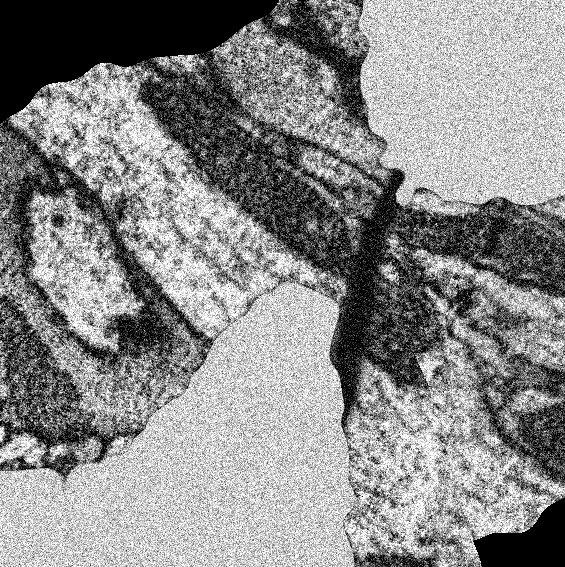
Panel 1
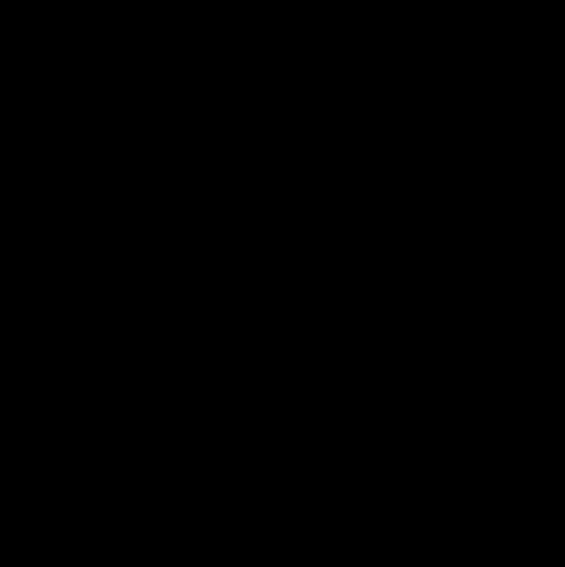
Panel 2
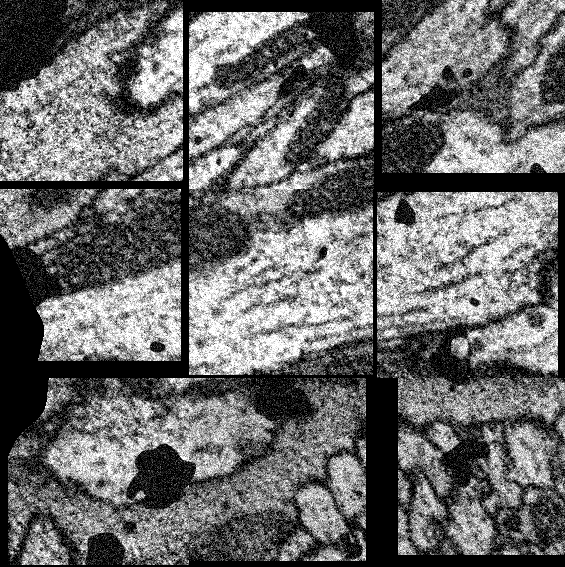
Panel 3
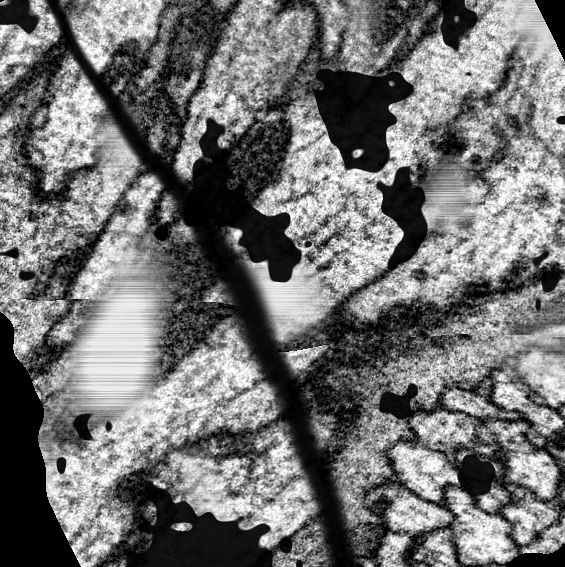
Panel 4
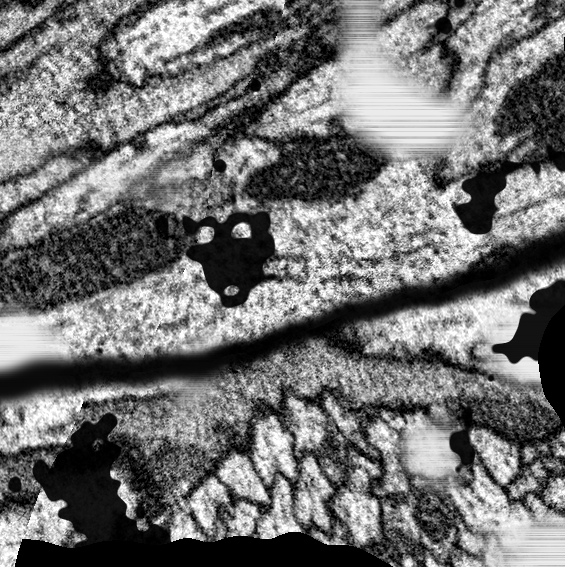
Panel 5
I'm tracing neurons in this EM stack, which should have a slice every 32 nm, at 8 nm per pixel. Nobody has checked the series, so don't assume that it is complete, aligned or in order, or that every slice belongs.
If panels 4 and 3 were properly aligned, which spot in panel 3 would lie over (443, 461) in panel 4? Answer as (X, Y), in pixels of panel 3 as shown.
(406, 487)

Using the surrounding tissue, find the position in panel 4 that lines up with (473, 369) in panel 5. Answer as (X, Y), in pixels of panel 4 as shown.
(517, 289)

